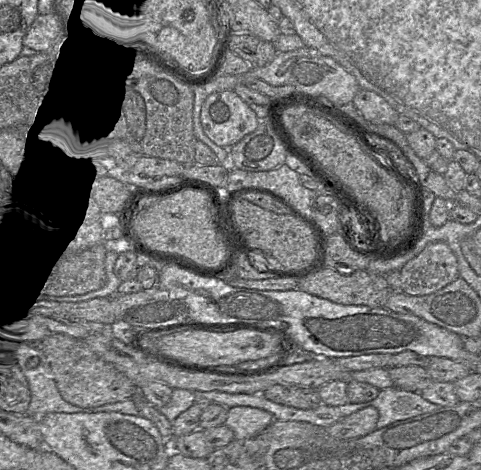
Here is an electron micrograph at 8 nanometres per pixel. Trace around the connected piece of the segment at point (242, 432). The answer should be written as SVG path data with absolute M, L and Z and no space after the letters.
M234 406L228 409L225 425L234 433L234 439L243 440L257 436L272 422L274 416L259 408Z

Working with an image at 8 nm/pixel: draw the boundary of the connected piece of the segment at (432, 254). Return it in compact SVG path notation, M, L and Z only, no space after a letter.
M445 242L428 243L399 272L400 291L412 296L431 294L459 277L457 258Z

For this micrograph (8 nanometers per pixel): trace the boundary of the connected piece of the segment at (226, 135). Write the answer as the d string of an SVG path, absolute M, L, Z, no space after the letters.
M234 90L210 94L201 107L204 133L218 146L231 148L260 124L255 111Z

